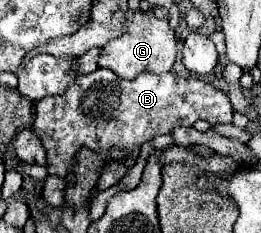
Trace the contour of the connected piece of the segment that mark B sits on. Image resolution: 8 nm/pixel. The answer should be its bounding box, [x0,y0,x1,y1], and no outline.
[34,68,232,178]

